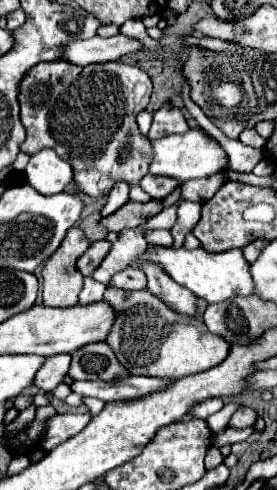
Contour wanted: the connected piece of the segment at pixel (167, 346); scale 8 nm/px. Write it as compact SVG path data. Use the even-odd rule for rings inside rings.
M108 285L104 299L116 309L116 321L106 343L132 375L182 379L208 371L228 357L230 345L218 335L212 335L202 319L172 311L146 289L144 293L130 293ZM134 307L138 311L130 311Z

